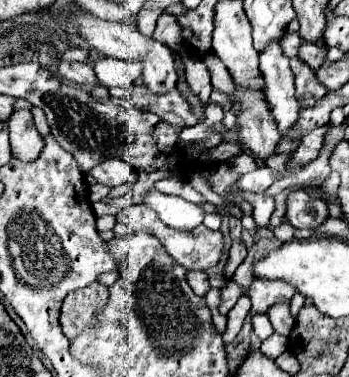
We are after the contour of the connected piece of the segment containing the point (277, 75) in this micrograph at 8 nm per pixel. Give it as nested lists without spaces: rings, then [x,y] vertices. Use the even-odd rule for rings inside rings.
[[[273,42],[259,56],[259,70],[265,78],[265,98],[271,106],[275,124],[279,126],[281,136],[289,136],[299,120],[299,102],[295,98],[293,72],[289,68],[289,58],[281,54],[279,42]]]

